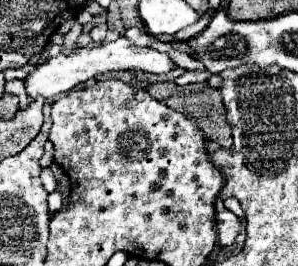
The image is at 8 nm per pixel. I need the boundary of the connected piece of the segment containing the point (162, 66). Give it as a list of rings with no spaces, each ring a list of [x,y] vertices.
[[[79,22],[65,35],[63,40],[63,51],[57,56],[49,58],[47,62],[39,64],[27,78],[25,78],[25,88],[27,94],[31,98],[37,96],[45,96],[51,98],[55,94],[73,90],[77,84],[87,82],[91,78],[95,78],[97,74],[103,72],[111,72],[111,70],[141,70],[141,72],[151,72],[151,74],[167,74],[171,70],[177,68],[177,64],[169,58],[169,54],[165,52],[157,52],[153,48],[147,46],[133,46],[129,44],[129,40],[125,36],[113,40],[113,42],[103,42],[99,46],[85,46],[85,48],[75,48],[76,39],[79,37],[83,29],[83,25]]]

